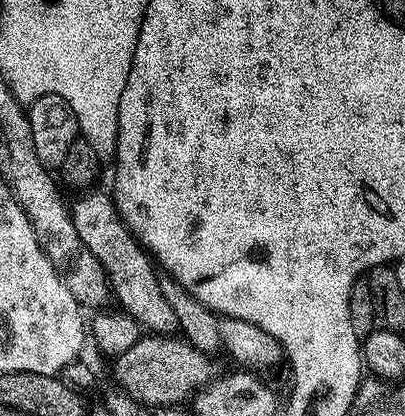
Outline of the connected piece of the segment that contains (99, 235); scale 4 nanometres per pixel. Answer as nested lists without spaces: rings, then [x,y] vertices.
[[[82,192],[79,196],[81,198],[71,205],[71,216],[79,239],[101,265],[112,296],[117,296],[116,304],[141,322],[149,333],[172,334],[177,329],[175,311],[171,311],[171,305],[159,291],[159,275],[153,271],[154,264],[150,256],[142,249],[138,238],[130,232],[129,226],[122,221],[112,196],[108,192],[93,192]]]

